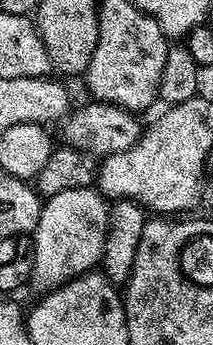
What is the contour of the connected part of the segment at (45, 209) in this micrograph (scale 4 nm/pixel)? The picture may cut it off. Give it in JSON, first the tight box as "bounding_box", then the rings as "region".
{"bounding_box":[31,188,109,295],"region":[[[96,188],[61,191],[41,206],[41,218],[31,234],[33,275],[31,285],[44,295],[67,281],[88,273],[100,262],[105,250],[105,233],[109,230],[106,198]]]}

